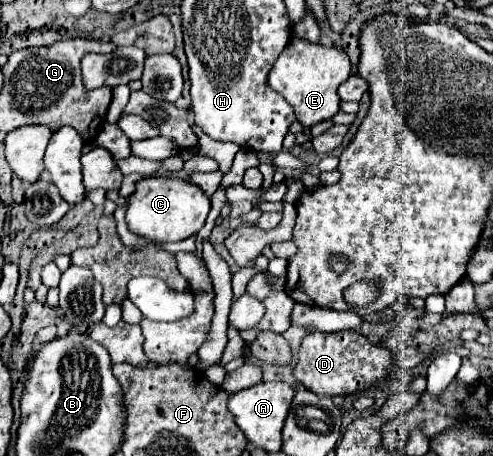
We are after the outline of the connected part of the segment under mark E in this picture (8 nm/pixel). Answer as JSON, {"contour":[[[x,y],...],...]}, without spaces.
{"contour":[[[292,37],[270,71],[270,87],[292,105],[296,119],[304,127],[314,127],[340,111],[340,97],[336,91],[338,85],[350,77],[350,71],[350,59],[340,47],[326,49],[320,43],[304,43],[300,37]]]}

